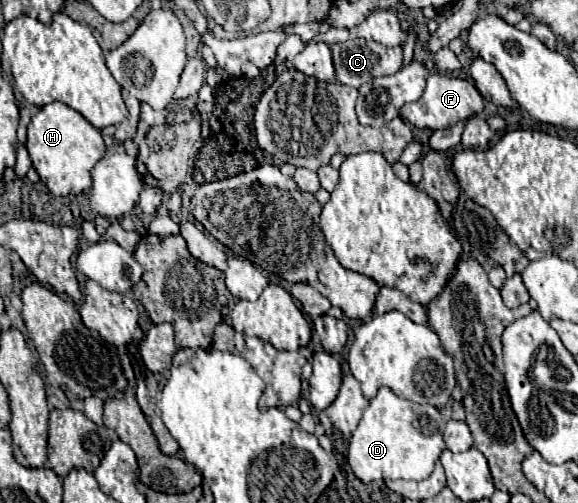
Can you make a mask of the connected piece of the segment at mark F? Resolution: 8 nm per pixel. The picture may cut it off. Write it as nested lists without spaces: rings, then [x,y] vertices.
[[[433,73],[427,77],[427,87],[415,103],[407,103],[401,107],[401,119],[409,121],[417,129],[445,129],[461,119],[469,119],[483,111],[483,97],[475,89],[473,83],[465,79],[457,79],[443,73]]]

